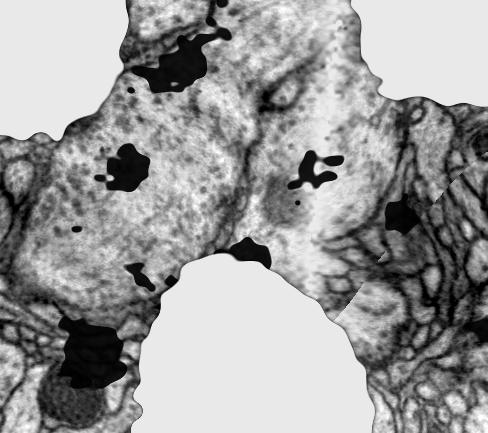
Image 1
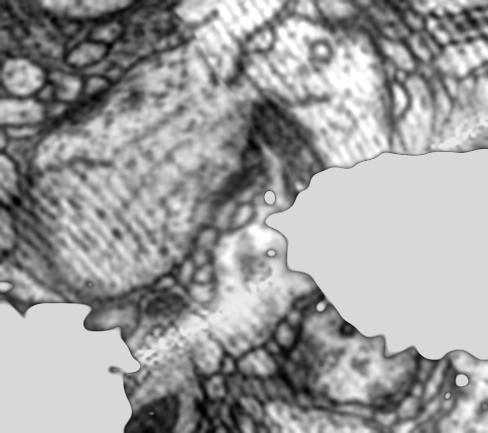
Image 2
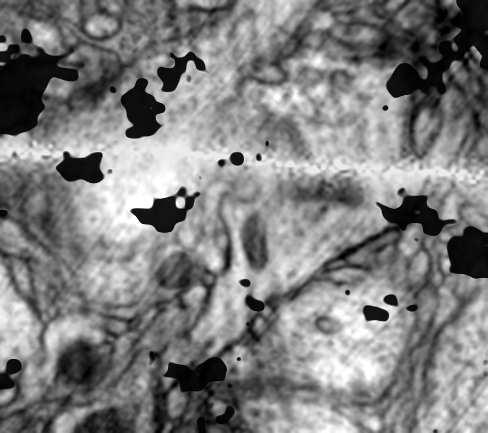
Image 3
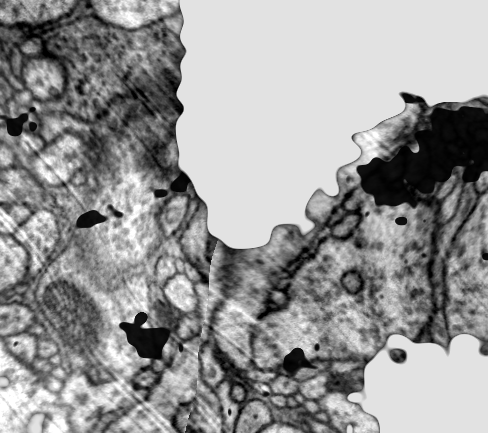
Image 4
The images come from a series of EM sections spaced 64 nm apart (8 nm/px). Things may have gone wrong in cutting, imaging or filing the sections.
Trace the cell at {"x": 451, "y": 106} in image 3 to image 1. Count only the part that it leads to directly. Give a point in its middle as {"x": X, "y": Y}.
{"x": 433, "y": 134}

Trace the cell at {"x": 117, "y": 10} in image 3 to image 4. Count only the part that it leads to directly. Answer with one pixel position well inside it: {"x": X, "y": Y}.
{"x": 30, "y": 48}

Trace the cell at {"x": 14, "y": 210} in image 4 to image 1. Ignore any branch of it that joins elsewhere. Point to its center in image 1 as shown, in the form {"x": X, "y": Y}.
{"x": 15, "y": 148}

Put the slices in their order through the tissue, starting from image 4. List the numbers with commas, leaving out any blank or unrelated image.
4, 3, 2, 1

